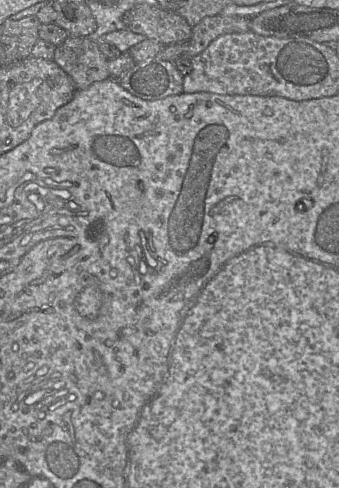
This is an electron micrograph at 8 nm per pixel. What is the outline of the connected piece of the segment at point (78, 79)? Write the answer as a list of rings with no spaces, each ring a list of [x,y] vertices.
[[[69,35],[56,47],[53,60],[70,76],[77,90],[110,77],[109,60],[94,39]]]

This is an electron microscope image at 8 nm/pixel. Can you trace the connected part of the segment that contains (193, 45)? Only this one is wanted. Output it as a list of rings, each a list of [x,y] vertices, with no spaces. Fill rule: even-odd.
[[[219,14],[205,17],[192,28],[192,36],[188,41],[164,46],[157,58],[172,62],[178,59],[192,59],[222,35],[250,31],[249,19]]]

